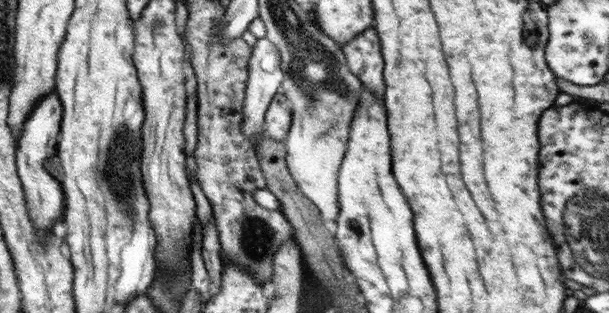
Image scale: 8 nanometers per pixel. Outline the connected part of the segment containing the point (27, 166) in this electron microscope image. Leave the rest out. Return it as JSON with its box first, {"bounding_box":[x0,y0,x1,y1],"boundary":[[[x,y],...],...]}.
{"bounding_box":[16,90,64,239],"boundary":[[[57,90],[46,94],[25,121],[23,133],[18,139],[19,148],[16,150],[16,166],[28,198],[32,222],[35,223],[41,239],[47,237],[51,226],[59,220],[61,208],[63,208],[64,190],[61,190],[61,184],[45,170],[47,158],[55,156],[57,138],[60,137],[59,124],[63,124],[63,112],[62,101]]]}

